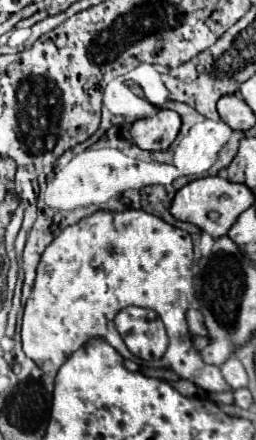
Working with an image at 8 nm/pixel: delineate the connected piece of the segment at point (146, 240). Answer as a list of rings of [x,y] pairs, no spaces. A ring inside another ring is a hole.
[[[98,210],[62,230],[44,250],[32,294],[24,306],[20,330],[24,354],[54,378],[72,352],[80,350],[90,338],[100,336],[120,356],[142,364],[122,342],[114,318],[126,306],[144,306],[162,318],[170,340],[166,354],[156,364],[174,370],[206,392],[228,390],[230,386],[224,382],[220,368],[204,364],[198,350],[194,350],[186,322],[194,256],[190,234],[144,210],[126,210],[122,220],[116,218]]]

